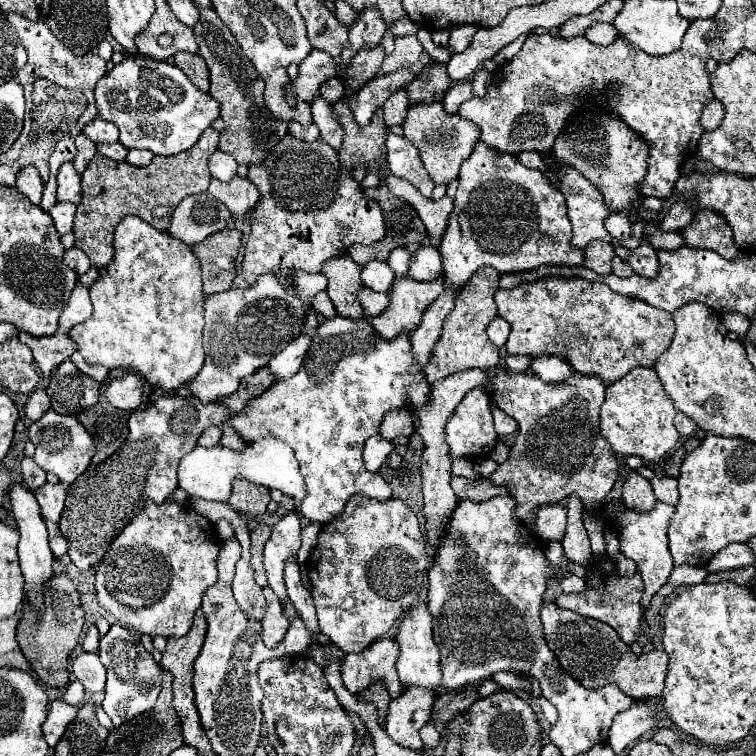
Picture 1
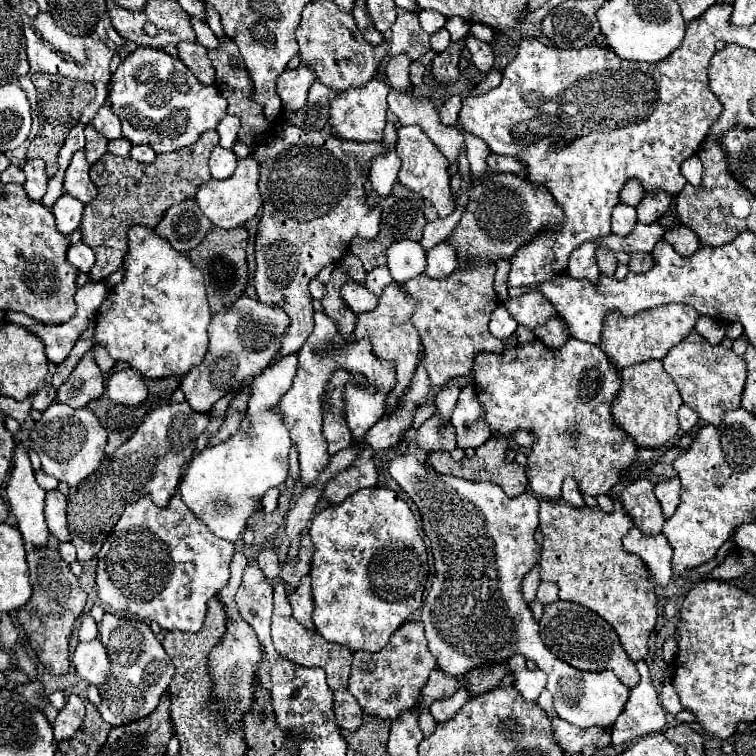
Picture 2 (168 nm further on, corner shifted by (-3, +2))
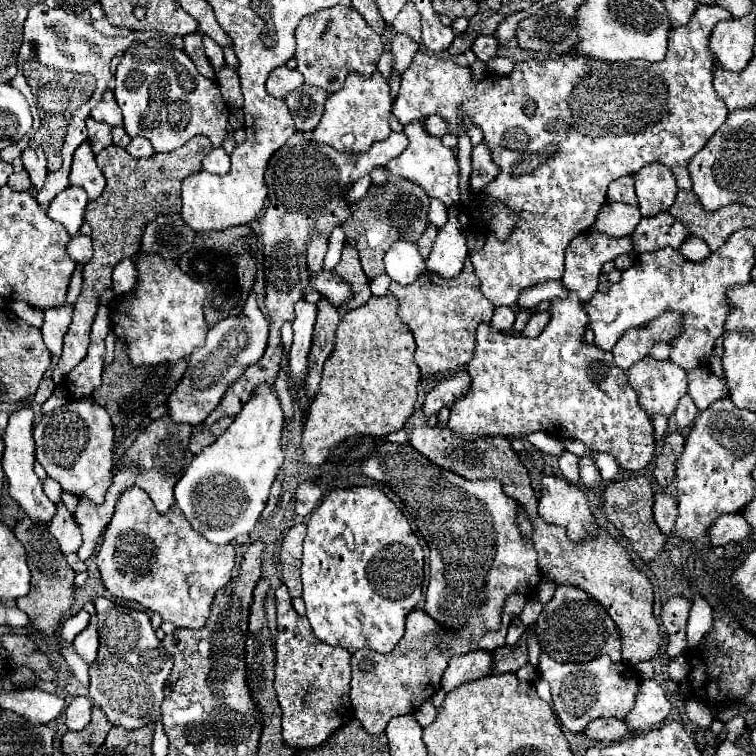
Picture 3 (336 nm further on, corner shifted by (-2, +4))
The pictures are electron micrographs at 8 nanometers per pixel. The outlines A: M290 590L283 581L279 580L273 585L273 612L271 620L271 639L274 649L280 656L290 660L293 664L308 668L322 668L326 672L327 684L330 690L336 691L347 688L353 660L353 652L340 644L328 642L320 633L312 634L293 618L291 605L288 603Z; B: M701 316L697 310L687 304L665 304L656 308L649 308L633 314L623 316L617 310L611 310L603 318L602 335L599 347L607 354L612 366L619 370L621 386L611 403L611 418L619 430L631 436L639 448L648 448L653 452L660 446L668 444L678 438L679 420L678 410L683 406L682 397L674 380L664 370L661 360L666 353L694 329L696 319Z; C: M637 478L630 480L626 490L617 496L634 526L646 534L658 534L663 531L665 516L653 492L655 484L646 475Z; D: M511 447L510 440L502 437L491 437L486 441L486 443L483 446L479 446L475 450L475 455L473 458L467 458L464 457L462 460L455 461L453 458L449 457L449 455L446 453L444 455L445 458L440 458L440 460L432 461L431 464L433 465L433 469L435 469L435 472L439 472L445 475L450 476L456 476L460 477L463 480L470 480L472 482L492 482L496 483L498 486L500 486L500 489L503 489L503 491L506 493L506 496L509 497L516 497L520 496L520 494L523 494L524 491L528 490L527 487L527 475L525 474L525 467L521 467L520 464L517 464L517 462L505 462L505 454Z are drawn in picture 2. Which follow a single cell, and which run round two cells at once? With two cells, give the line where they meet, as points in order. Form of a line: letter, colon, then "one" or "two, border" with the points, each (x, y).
A: one
B: two, border (660, 361), (658, 359), (649, 359), (628, 365), (619, 371)
C: one
D: one

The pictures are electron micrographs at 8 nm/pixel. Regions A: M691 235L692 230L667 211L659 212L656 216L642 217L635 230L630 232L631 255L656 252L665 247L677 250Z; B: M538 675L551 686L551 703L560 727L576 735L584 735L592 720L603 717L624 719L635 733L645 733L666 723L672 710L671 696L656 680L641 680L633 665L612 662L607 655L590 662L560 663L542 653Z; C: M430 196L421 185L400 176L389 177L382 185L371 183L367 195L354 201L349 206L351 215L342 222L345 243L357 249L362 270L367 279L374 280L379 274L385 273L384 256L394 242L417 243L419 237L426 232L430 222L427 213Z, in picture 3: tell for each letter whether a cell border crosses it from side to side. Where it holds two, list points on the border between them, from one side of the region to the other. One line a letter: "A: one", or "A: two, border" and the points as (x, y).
A: one
B: two, border (641, 680), (634, 705), (624, 718)
C: one

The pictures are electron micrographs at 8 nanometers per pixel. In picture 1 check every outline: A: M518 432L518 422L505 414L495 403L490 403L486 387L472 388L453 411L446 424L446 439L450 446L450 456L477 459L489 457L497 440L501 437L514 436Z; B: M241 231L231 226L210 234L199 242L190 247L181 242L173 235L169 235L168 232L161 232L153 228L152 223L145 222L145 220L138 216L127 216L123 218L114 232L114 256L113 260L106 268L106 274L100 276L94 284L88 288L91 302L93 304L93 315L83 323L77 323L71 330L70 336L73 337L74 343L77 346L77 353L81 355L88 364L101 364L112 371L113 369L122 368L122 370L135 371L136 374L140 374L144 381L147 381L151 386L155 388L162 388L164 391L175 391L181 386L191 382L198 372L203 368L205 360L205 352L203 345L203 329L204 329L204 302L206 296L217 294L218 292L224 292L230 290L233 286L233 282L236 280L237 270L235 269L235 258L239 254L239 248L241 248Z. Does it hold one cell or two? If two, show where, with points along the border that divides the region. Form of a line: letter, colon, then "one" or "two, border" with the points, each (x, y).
A: two, border (490, 403), (493, 427), (499, 437)
B: two, border (191, 247), (190, 251), (199, 262), (201, 287), (206, 295)

